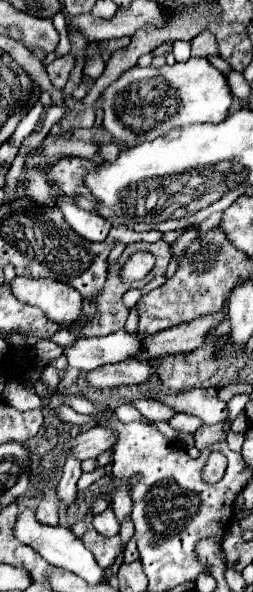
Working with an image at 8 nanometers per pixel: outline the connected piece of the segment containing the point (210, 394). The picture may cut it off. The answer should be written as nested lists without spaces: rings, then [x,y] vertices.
[[[192,388],[180,394],[162,394],[158,390],[148,390],[146,398],[160,400],[162,404],[170,406],[176,412],[186,412],[198,416],[206,424],[216,424],[228,420],[228,408],[216,396],[216,388]]]

